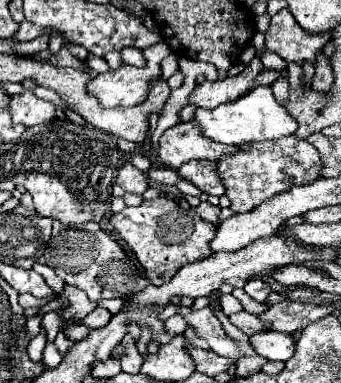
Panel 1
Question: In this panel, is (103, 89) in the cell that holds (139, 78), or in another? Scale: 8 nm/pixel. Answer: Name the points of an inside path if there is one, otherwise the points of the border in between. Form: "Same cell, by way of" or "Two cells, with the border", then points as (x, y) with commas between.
Same cell, by way of (123, 84)

